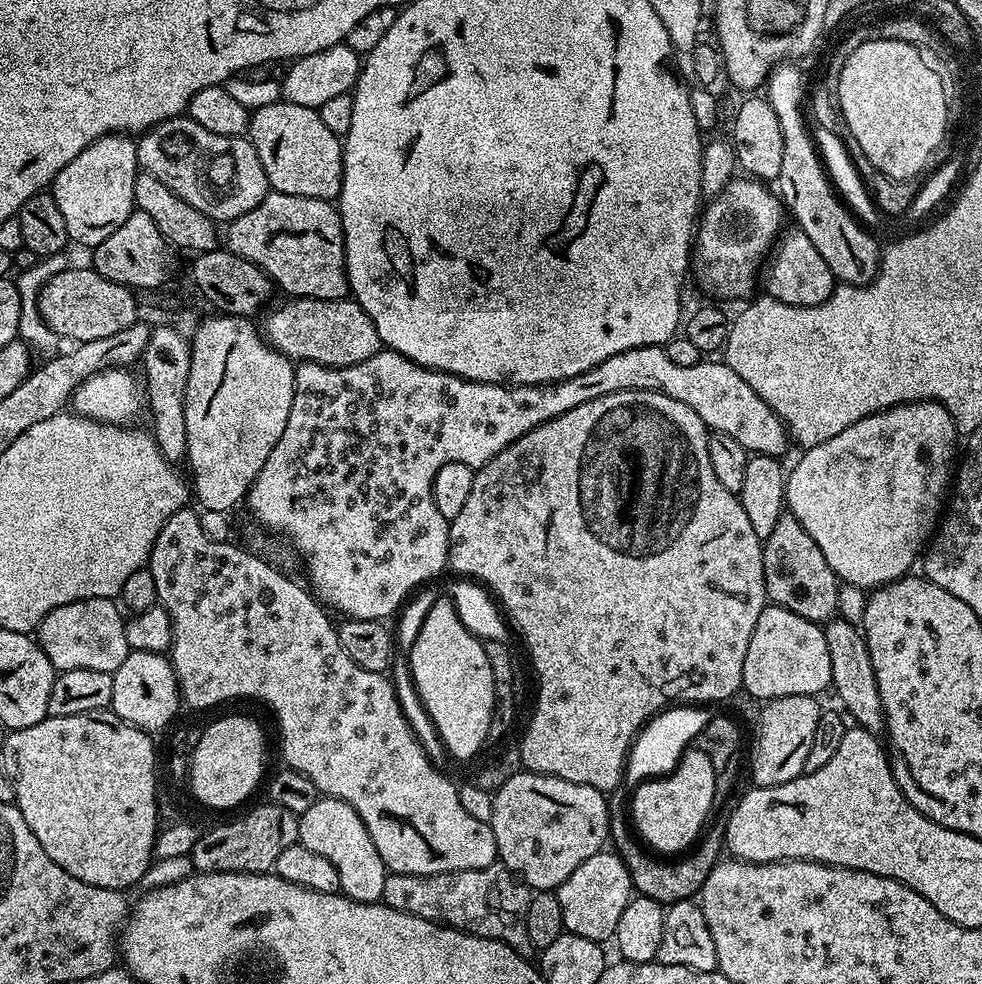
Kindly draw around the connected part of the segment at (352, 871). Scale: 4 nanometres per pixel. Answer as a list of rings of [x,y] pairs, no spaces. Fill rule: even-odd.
[[[321,795],[310,810],[299,813],[298,820],[298,843],[306,846],[306,850],[314,850],[314,854],[322,854],[322,858],[329,860],[334,870],[338,870],[340,892],[358,902],[377,903],[389,871],[354,806],[333,796]]]

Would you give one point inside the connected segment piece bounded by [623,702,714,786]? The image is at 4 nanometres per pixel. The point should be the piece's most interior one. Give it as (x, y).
(665, 733)

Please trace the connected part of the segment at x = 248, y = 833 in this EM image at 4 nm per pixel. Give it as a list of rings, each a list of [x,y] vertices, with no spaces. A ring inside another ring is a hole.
[[[263,802],[257,808],[249,810],[245,816],[237,820],[228,820],[217,828],[201,831],[198,842],[191,850],[193,866],[196,872],[272,872],[278,862],[278,854],[282,854],[286,843],[284,837],[285,813],[271,802]]]

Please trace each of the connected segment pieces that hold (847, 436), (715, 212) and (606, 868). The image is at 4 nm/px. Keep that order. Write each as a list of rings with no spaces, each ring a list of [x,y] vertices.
[[[937,400],[895,404],[893,408],[854,420],[842,434],[834,434],[834,438],[818,446],[803,449],[804,457],[786,476],[784,499],[787,511],[798,518],[806,534],[818,542],[818,550],[822,550],[826,562],[843,583],[865,590],[889,584],[913,571],[912,563],[915,560],[917,563],[918,553],[929,543],[937,527],[954,480],[954,461],[958,456],[956,439],[954,418],[950,418],[946,406]]]
[[[732,178],[720,193],[707,201],[694,232],[690,253],[691,279],[696,279],[697,286],[708,298],[717,301],[743,301],[753,295],[751,292],[756,288],[756,275],[759,272],[761,275],[781,235],[784,216],[786,218],[784,204],[773,189],[772,192],[768,189],[771,187],[767,183],[755,178],[738,179]]]
[[[601,850],[586,858],[586,862],[582,862],[582,866],[578,866],[578,870],[574,870],[574,874],[570,874],[570,878],[555,889],[555,894],[562,906],[562,922],[566,932],[607,942],[615,937],[618,918],[622,918],[622,910],[626,910],[634,889],[619,855],[612,850]]]

